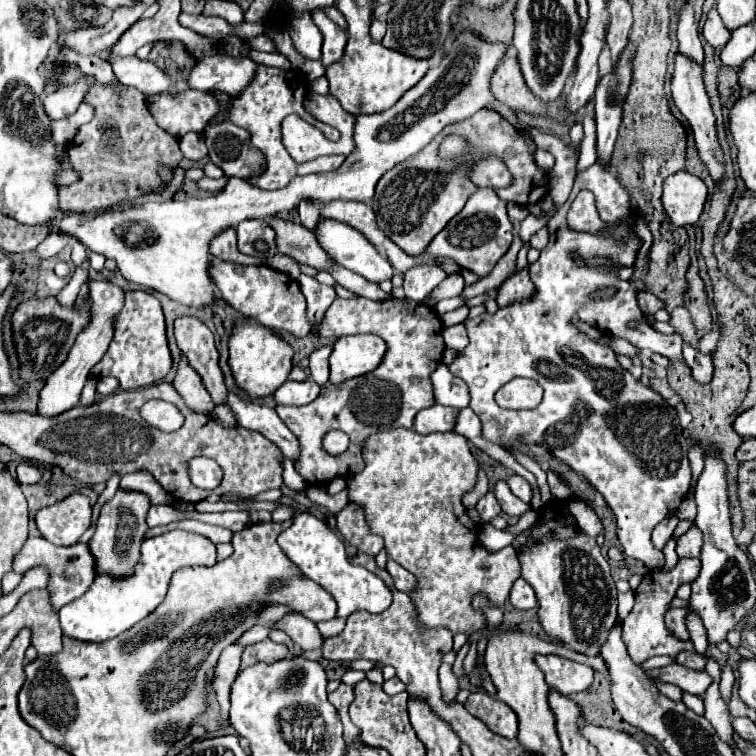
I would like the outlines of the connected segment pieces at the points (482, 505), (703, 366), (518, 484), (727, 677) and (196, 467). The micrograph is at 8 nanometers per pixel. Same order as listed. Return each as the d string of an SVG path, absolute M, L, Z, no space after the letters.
M487 491L487 493L477 501L477 511L481 513L481 517L483 517L485 523L489 523L489 519L501 515L501 509L499 509L499 503L497 503L493 491Z
M683 345L683 359L691 367L695 381L699 381L699 383L711 381L711 377L713 377L713 359L711 359L711 355L705 355L691 345Z
M513 475L513 477L509 477L507 479L507 485L509 485L509 489L513 491L513 495L517 495L521 501L525 501L525 503L529 503L531 501L531 485L523 479L523 477L519 477L519 475Z
M725 665L721 669L721 681L719 681L719 689L721 689L721 697L725 701L729 701L731 697L731 689L733 689L733 683L735 683L735 675L733 675L733 669L731 665Z
M197 457L195 461L191 461L189 473L191 473L193 485L199 485L201 489L215 489L221 481L219 465L205 457Z

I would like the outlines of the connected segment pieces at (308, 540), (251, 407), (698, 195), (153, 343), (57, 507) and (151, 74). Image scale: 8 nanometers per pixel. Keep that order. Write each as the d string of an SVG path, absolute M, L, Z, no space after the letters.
M299 513L289 529L279 535L279 547L285 555L307 575L309 579L323 585L337 601L337 617L349 617L353 611L365 609L369 613L381 613L391 605L391 589L371 571L361 565L351 565L345 555L345 543L327 523L319 521L309 513Z
M233 391L227 393L225 405L233 411L239 427L245 427L245 429L251 429L251 431L257 431L257 433L265 435L289 459L299 457L299 453L297 453L299 451L297 437L293 433L289 433L287 425L279 419L275 409L271 409L271 407L267 407L263 403L257 403L257 401L243 399Z
M679 171L665 179L663 185L663 207L677 227L695 225L703 213L707 201L707 187L705 183L687 173Z
M143 291L125 293L123 313L115 321L115 339L109 345L105 357L93 367L95 377L115 377L119 389L137 389L151 383L159 383L171 369L171 353L167 347L165 319L159 301Z
M71 495L35 517L37 529L53 545L73 545L89 529L91 501L85 495Z
M103 49L97 53L97 57L111 63L115 77L129 87L139 89L143 95L161 95L161 93L175 93L173 91L173 79L159 69L155 63L139 59L135 55L131 57L115 57L111 49Z

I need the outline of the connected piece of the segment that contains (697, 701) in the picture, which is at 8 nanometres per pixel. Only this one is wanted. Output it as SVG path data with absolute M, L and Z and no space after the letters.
M683 691L683 703L685 703L689 709L693 709L695 713L703 715L703 699L701 699L701 697L697 697L697 695L691 695L691 693Z

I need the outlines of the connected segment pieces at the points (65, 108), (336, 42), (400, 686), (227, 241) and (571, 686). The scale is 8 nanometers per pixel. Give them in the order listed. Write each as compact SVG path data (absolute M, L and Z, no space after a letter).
M81 79L71 87L61 87L57 91L55 89L47 91L45 99L43 99L47 115L51 119L65 119L65 117L73 115L77 111L79 103L83 101L83 95L87 93L87 87L89 87L89 83L85 79Z
M313 9L311 15L313 15L315 25L323 33L321 61L323 61L323 65L331 65L333 61L339 61L339 57L343 57L343 49L345 49L345 43L347 43L347 33L343 33L343 29L339 25L335 25L323 9Z
M394 676L393 678L386 680L383 683L382 689L388 695L395 695L397 693L405 691L406 686L401 680L399 680L399 678L397 676Z
M227 227L225 231L217 233L215 239L211 239L211 255L223 259L223 261L235 261L235 263L243 263L243 265L261 265L263 259L255 259L255 257L247 257L243 253L239 253L237 243L235 243L235 227Z
M537 655L535 663L539 669L543 669L547 685L559 689L563 695L581 693L593 683L593 669L589 665L581 665L557 655Z

